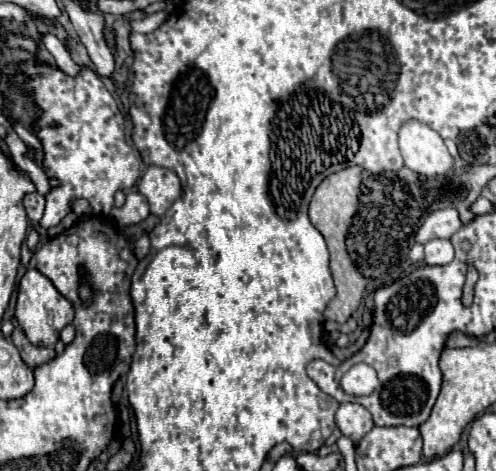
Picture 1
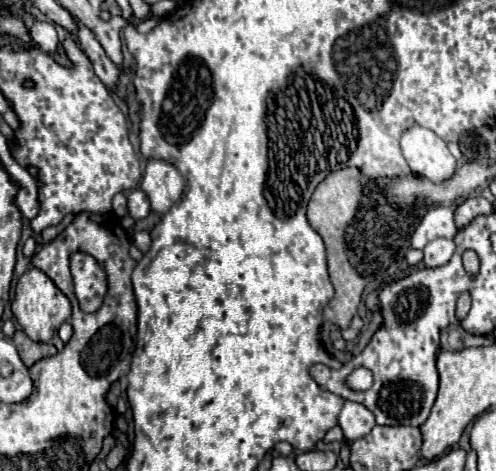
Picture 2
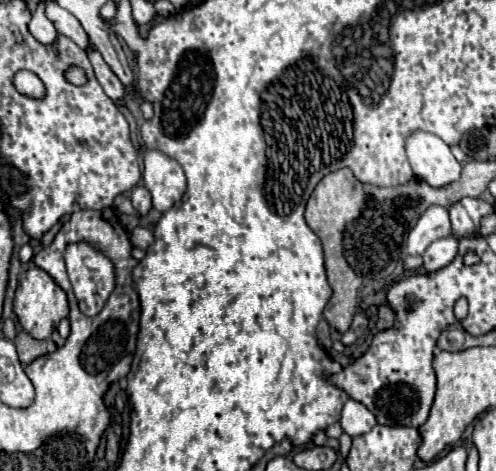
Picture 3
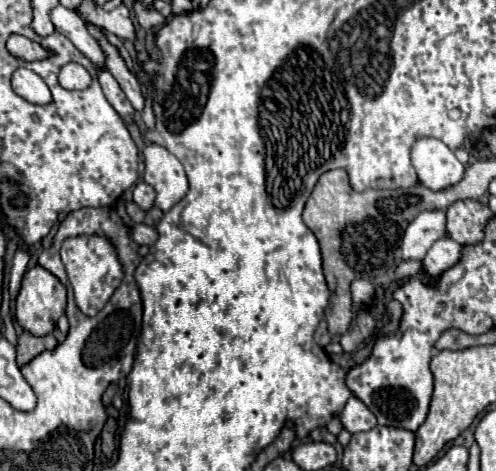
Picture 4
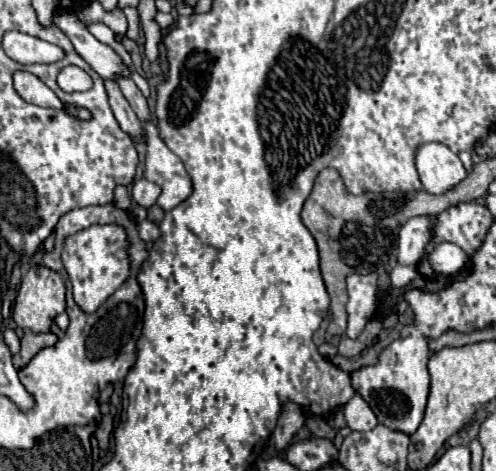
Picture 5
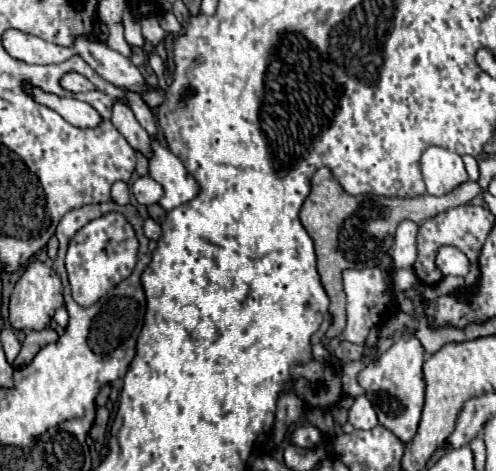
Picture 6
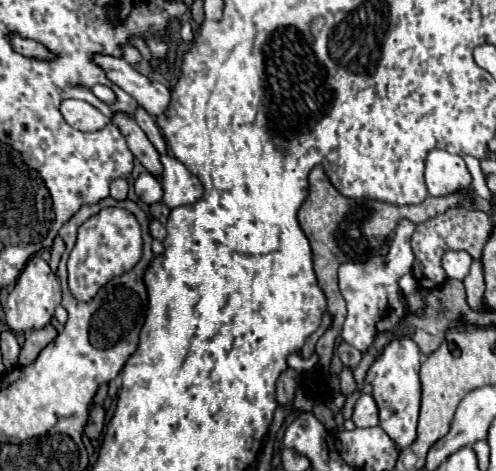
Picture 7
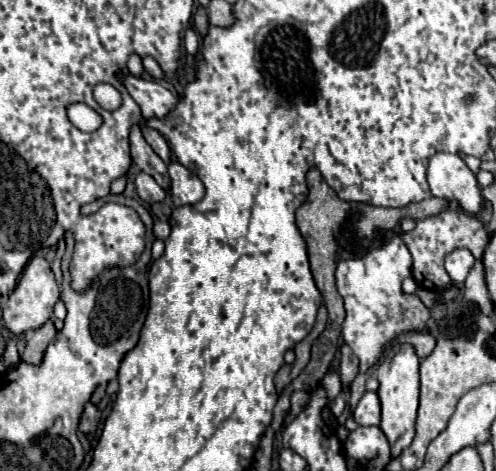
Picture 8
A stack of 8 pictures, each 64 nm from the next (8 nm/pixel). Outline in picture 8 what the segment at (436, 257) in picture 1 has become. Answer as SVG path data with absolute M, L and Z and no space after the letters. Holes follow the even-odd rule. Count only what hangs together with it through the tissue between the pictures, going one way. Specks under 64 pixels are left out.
M460 248L460 250L450 252L444 262L446 262L446 272L448 272L448 276L450 276L454 282L462 284L462 282L466 280L468 272L470 272L470 266L474 264L474 256L472 256L466 248Z

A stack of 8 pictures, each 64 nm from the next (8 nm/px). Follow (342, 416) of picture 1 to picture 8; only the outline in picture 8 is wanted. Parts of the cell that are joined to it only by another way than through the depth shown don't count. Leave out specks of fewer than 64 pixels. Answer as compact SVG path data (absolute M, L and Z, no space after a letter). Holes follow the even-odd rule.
M366 392L356 410L354 410L354 420L358 426L376 426L380 424L380 402L376 392Z

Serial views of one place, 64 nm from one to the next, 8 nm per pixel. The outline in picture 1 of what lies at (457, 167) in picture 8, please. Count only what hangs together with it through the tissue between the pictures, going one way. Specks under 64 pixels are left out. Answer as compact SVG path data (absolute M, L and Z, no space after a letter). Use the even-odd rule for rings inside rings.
M404 122L398 132L398 144L406 168L418 174L440 176L446 174L454 164L442 136L424 122Z

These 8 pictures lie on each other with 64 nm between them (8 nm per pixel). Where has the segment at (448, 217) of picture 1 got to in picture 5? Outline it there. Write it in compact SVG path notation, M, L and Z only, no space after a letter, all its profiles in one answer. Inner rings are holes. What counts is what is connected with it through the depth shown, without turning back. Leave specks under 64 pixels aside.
M416 216L404 224L400 230L400 246L398 246L398 262L400 264L416 264L424 258L424 250L434 238L434 216Z

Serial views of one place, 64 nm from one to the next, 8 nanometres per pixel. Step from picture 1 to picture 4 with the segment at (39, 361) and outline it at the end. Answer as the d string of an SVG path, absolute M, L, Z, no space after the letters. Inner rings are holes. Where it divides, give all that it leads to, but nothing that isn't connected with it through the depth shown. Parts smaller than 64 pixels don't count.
M22 332L22 336L18 338L18 346L16 346L16 350L18 350L18 358L16 360L18 360L20 366L24 366L32 358L36 358L38 354L42 354L44 350L54 350L56 344L58 342L56 342L56 338L52 334L36 338L30 332Z

